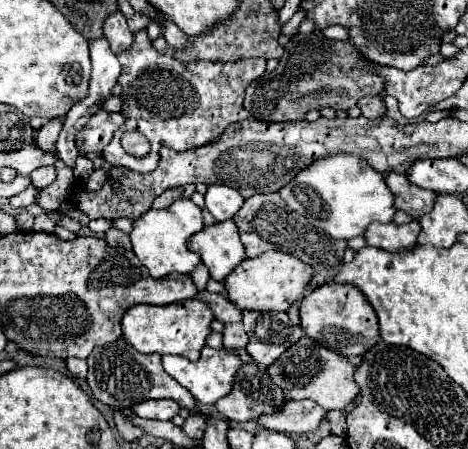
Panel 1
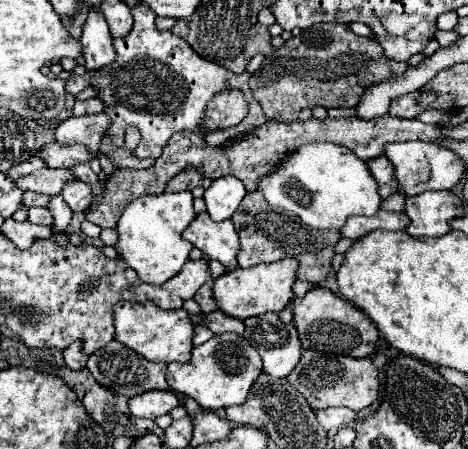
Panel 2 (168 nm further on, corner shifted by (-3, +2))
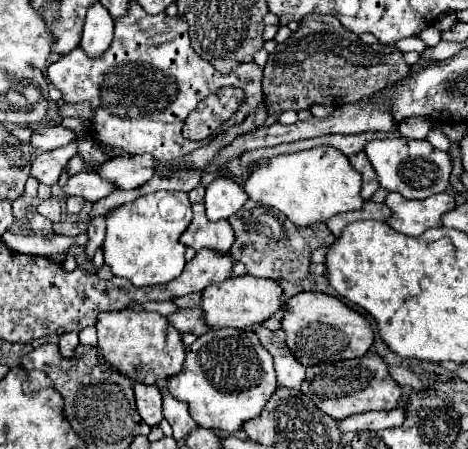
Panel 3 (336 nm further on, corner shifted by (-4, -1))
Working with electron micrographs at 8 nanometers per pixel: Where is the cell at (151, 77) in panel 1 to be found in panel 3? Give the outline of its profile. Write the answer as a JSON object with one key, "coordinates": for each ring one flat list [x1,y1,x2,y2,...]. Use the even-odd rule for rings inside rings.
{"coordinates":[[130,1,128,15,116,21,114,41,102,59,86,59,82,47,76,47,52,63,48,71,48,79,62,91,68,103,92,103,96,115,92,129,98,141,122,147,128,153,150,153,164,163,202,147,202,143,182,143,180,129,188,113,194,111,208,93,222,85,234,85,246,93,246,107,241,107,224,123,223,129,241,123,246,115,262,105,262,69,254,61,242,63,230,75,218,73,194,53,184,19,166,17,166,13,148,15,136,1]]}

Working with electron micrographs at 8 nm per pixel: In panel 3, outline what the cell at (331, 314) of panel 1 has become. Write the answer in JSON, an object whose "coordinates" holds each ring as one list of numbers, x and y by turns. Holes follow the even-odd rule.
{"coordinates":[[298,293,288,299,282,329,286,333,286,343,290,351,304,367,322,361,362,357,374,343,374,333,368,319,346,307,338,297,326,293]]}

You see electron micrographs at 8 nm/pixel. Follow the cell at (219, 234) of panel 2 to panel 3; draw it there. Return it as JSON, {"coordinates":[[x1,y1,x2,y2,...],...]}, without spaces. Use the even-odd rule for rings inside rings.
{"coordinates":[[202,203,192,205,192,211,194,211,194,219,188,225,188,229,182,233,180,241,186,247,192,247,196,251,212,249,220,255,226,255,226,251,230,251,230,247,234,243,234,231,232,231,230,223,228,221,212,223,204,213]]}

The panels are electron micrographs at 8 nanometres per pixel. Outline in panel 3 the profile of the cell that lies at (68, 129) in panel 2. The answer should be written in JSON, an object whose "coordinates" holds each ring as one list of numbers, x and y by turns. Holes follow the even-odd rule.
{"coordinates":[[62,125,36,129,34,135,30,137,32,147,36,147,40,151,52,151,52,149,68,145,70,141,76,141,76,133,70,131,70,129,66,129,66,127,62,127]]}

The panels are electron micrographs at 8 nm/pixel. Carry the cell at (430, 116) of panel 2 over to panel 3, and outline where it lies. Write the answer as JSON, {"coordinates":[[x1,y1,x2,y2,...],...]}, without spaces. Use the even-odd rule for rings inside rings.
{"coordinates":[[410,117,398,123,398,131,408,139,426,139,430,129,432,129,432,121,426,117]]}

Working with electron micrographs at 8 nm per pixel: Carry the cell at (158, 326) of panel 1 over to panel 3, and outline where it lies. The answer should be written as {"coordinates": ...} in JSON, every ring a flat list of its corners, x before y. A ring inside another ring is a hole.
{"coordinates":[[122,309,112,313,98,315,98,347,104,351,106,359,118,367,126,377,156,385,158,381,166,381,170,375,182,371,182,363,186,359,186,347,182,343,182,335,168,323,168,319,156,311,134,311]]}

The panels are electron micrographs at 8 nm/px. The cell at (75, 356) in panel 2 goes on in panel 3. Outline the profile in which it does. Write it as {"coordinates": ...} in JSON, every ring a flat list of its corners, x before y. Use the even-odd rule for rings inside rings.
{"coordinates":[[66,333,66,335,60,335,60,353,66,357,66,359,72,359,74,357,74,351,76,347,80,345,80,339,78,339,78,333]]}

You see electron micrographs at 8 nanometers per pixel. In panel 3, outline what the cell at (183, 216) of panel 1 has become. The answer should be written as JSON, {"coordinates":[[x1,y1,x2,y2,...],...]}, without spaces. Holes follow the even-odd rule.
{"coordinates":[[156,191,124,203,106,215,104,263,112,273,130,279,136,287,166,285,180,277,184,269,184,251,180,235,192,221,192,205,184,191]]}

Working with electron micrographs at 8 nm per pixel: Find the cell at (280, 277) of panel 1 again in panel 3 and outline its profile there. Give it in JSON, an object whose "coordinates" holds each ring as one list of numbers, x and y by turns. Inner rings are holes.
{"coordinates":[[242,275,242,277,230,277,222,283,214,283,206,287,202,295,202,309,204,317,210,327,250,327,254,323,264,323,268,317,272,317,282,307,282,287,278,281,272,279,260,279,254,275]]}

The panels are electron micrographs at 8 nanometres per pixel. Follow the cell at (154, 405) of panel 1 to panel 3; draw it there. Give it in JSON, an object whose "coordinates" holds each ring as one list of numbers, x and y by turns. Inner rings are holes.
{"coordinates":[[136,383,134,385,134,393,136,393,136,407,140,417,152,427,158,425,164,415,162,415,162,393,156,385,142,385]]}

